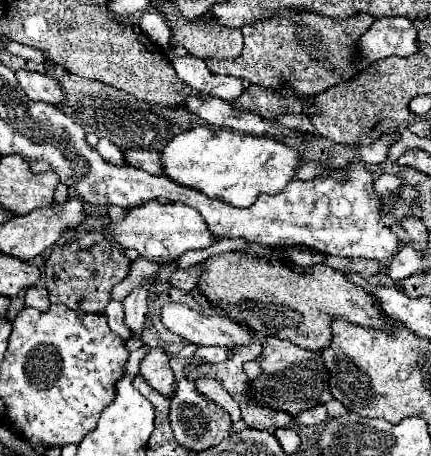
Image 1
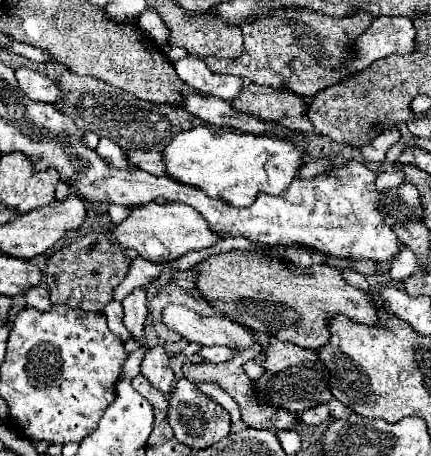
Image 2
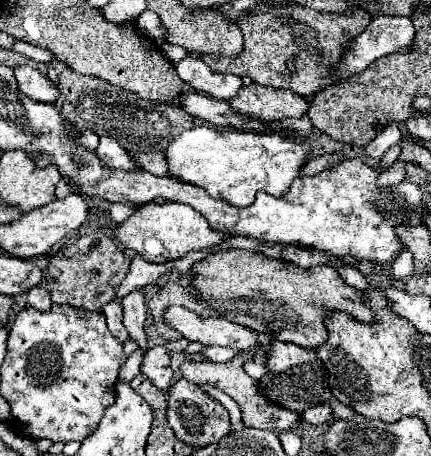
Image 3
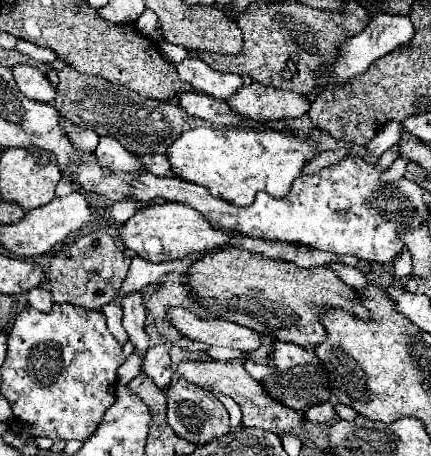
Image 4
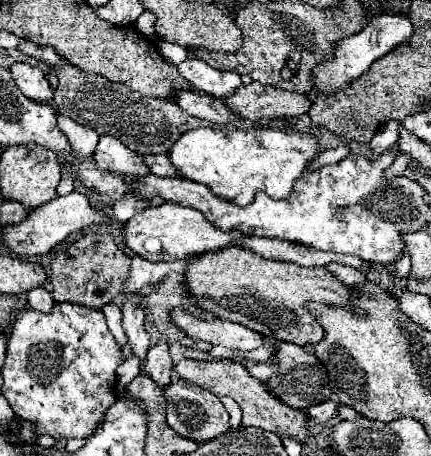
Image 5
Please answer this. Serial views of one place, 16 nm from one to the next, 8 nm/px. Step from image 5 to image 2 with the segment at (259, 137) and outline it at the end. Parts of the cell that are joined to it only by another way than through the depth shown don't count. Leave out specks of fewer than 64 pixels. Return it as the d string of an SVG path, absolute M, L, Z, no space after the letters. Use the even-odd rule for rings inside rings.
M198 126L182 132L164 148L164 162L170 178L198 186L212 198L222 198L232 206L244 208L254 202L258 192L272 196L286 192L290 182L298 176L306 150L306 146L296 146L278 134L250 134L234 128Z

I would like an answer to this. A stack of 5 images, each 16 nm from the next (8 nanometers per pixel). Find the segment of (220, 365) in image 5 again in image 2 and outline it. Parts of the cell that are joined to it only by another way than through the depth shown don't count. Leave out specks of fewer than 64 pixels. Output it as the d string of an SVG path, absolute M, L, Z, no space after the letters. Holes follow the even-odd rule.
M256 341L254 346L247 349L240 349L234 355L234 357L222 364L212 364L212 362L200 362L200 364L192 364L192 362L186 362L182 366L182 372L184 372L184 378L186 380L192 380L192 382L216 382L224 392L228 392L240 406L242 410L242 420L246 426L250 428L260 428L260 430L272 430L272 432L280 432L280 430L296 430L300 432L300 424L298 424L298 414L292 414L292 412L286 412L282 408L276 408L272 404L268 404L264 398L258 396L258 390L256 390L256 384L252 384L254 380L248 378L248 374L244 372L243 364L249 360L255 359L255 357L261 352L262 346Z

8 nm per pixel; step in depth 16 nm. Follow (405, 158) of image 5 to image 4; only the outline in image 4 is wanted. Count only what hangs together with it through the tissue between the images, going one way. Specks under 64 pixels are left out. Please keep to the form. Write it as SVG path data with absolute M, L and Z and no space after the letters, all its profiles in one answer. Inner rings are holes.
M399 156L389 169L382 174L382 184L392 184L396 180L403 178L406 172L406 166L410 162L408 159Z

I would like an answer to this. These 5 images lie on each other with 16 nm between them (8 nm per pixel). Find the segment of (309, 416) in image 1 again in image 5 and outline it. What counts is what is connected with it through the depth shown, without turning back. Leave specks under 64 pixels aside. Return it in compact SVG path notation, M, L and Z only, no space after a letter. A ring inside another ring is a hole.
M326 400L322 404L316 404L316 406L308 408L308 416L310 416L310 420L316 420L316 422L328 422L338 416L338 402Z

